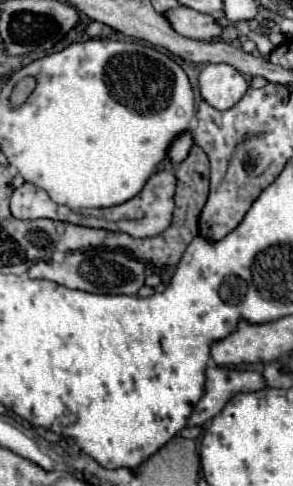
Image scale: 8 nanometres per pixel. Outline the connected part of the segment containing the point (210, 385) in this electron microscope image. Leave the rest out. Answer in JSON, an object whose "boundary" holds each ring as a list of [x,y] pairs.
{"boundary":[[[214,366],[206,368],[204,396],[196,404],[188,426],[200,426],[216,416],[224,404],[238,392],[256,392],[266,388],[264,376],[256,370],[240,370],[234,366]]]}

